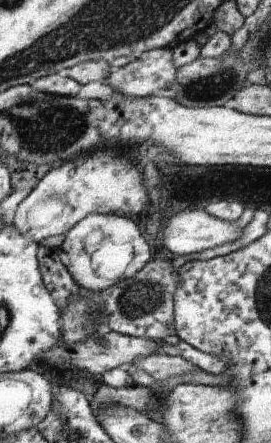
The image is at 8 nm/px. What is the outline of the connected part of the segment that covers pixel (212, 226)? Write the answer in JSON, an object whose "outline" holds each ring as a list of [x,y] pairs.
{"outline":[[[205,210],[179,212],[165,223],[162,239],[157,246],[172,253],[172,255],[190,255],[190,253],[204,251],[204,249],[212,249],[222,245],[222,243],[236,241],[243,235],[242,229],[235,222],[223,221]]]}

